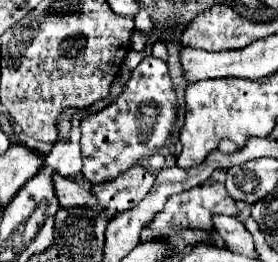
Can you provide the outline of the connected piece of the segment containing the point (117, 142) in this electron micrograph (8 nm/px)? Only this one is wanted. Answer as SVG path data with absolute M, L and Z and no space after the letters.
M147 56L131 72L127 92L101 112L91 114L81 122L81 150L83 150L83 182L89 186L111 182L143 158L161 152L173 138L177 122L177 94L167 70L159 58Z

